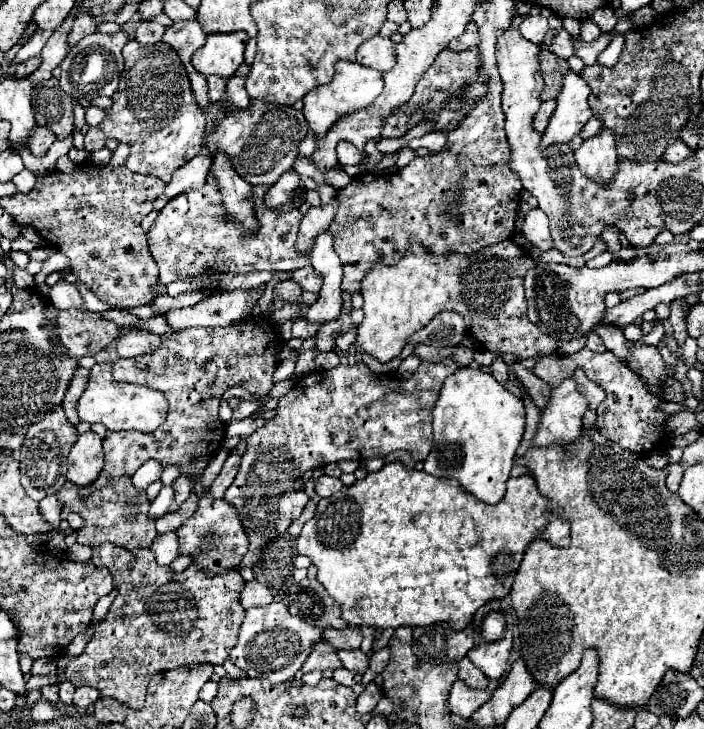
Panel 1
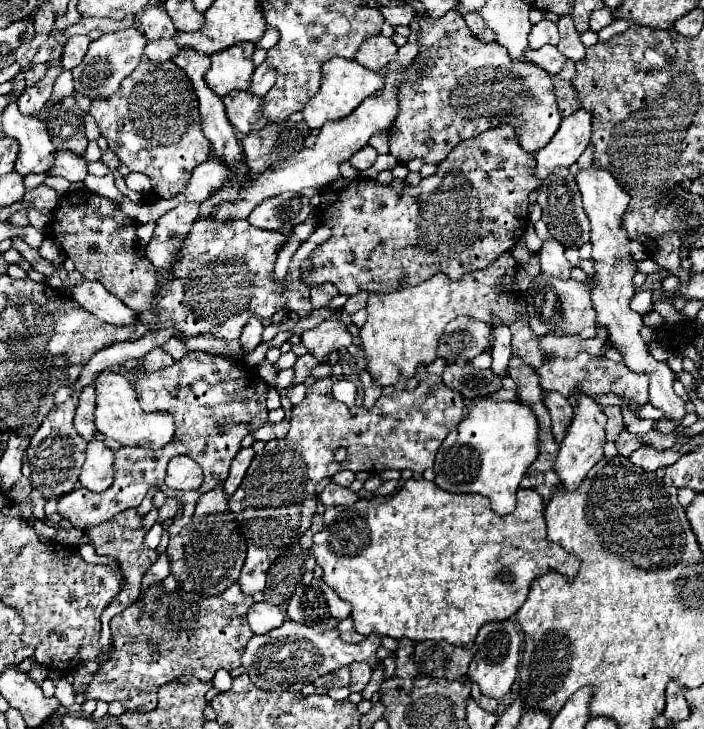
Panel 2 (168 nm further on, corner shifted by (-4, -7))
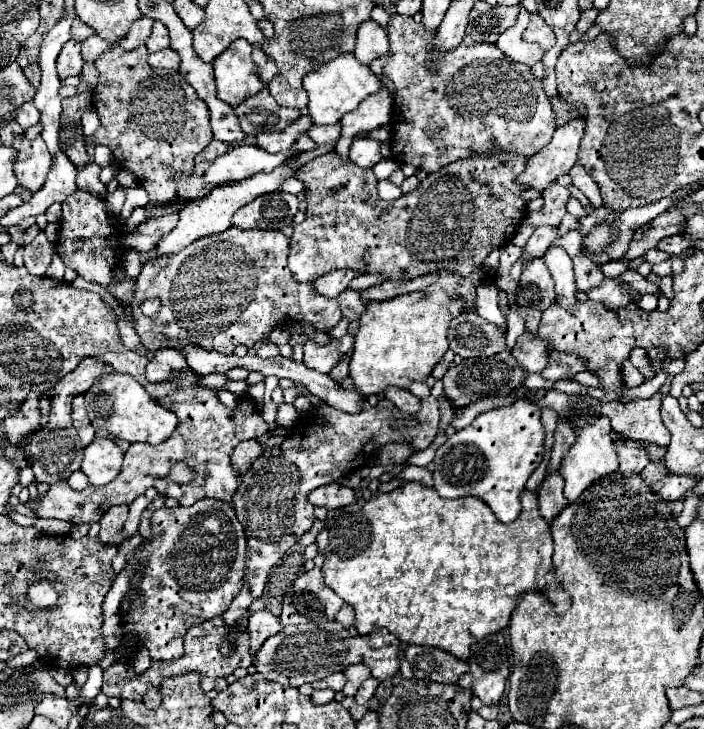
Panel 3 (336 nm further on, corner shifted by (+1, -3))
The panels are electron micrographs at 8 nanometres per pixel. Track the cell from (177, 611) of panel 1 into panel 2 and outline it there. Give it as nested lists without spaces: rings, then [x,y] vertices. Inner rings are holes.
[[[161,583],[149,585],[133,605],[129,605],[123,613],[111,619],[113,655],[99,665],[91,683],[83,689],[83,697],[107,703],[121,701],[123,707],[131,711],[151,711],[157,705],[157,691],[161,685],[183,675],[193,675],[201,681],[211,681],[217,669],[231,671],[239,667],[241,651],[245,649],[245,643],[253,637],[253,631],[249,629],[245,619],[247,609],[251,605],[253,597],[245,595],[237,583],[215,597],[203,597],[185,589],[167,593]]]

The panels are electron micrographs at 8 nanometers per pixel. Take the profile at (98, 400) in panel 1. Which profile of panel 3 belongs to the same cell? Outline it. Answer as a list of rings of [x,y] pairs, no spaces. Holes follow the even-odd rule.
[[[108,373],[96,381],[96,385],[88,391],[92,395],[92,407],[88,407],[90,423],[98,429],[108,431],[116,439],[124,439],[130,443],[150,443],[158,445],[166,441],[174,429],[178,427],[178,417],[162,407],[152,395],[146,393],[146,389],[132,377],[132,375],[120,375],[120,373]]]

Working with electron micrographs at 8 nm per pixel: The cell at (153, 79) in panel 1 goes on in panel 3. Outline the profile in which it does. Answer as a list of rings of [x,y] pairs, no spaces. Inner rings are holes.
[[[112,47],[110,51],[102,53],[94,63],[100,71],[100,81],[94,89],[94,107],[100,115],[100,127],[98,131],[86,139],[86,145],[106,145],[120,169],[126,169],[134,173],[140,181],[140,185],[148,191],[150,203],[166,203],[176,197],[176,185],[174,185],[174,173],[190,171],[194,157],[212,141],[212,129],[210,129],[210,113],[204,101],[198,101],[198,95],[184,83],[184,77],[180,73],[176,75],[160,75],[160,71],[152,69],[148,63],[148,51],[146,47],[138,47],[134,51],[124,51],[120,47]]]

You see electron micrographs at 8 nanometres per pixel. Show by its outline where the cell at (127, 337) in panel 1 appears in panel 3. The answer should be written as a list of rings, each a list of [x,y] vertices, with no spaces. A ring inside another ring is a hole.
[[[164,349],[156,351],[154,359],[146,367],[146,379],[152,383],[162,383],[168,379],[174,379],[182,371],[190,371],[190,365],[178,349]]]

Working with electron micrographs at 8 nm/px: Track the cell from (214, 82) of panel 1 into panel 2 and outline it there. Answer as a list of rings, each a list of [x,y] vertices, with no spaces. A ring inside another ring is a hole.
[[[231,91],[221,99],[227,109],[227,119],[231,121],[237,133],[247,135],[247,131],[255,131],[267,125],[267,119],[265,115],[261,115],[259,109],[261,97],[247,95],[247,91]]]

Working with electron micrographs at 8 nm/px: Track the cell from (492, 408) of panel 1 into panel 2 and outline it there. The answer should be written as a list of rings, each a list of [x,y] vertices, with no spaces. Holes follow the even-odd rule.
[[[477,397],[467,401],[467,415],[445,437],[435,457],[435,483],[449,493],[481,493],[491,501],[497,515],[509,515],[515,509],[515,491],[525,475],[527,467],[537,457],[537,419],[529,405],[519,401],[493,401],[489,397]]]

